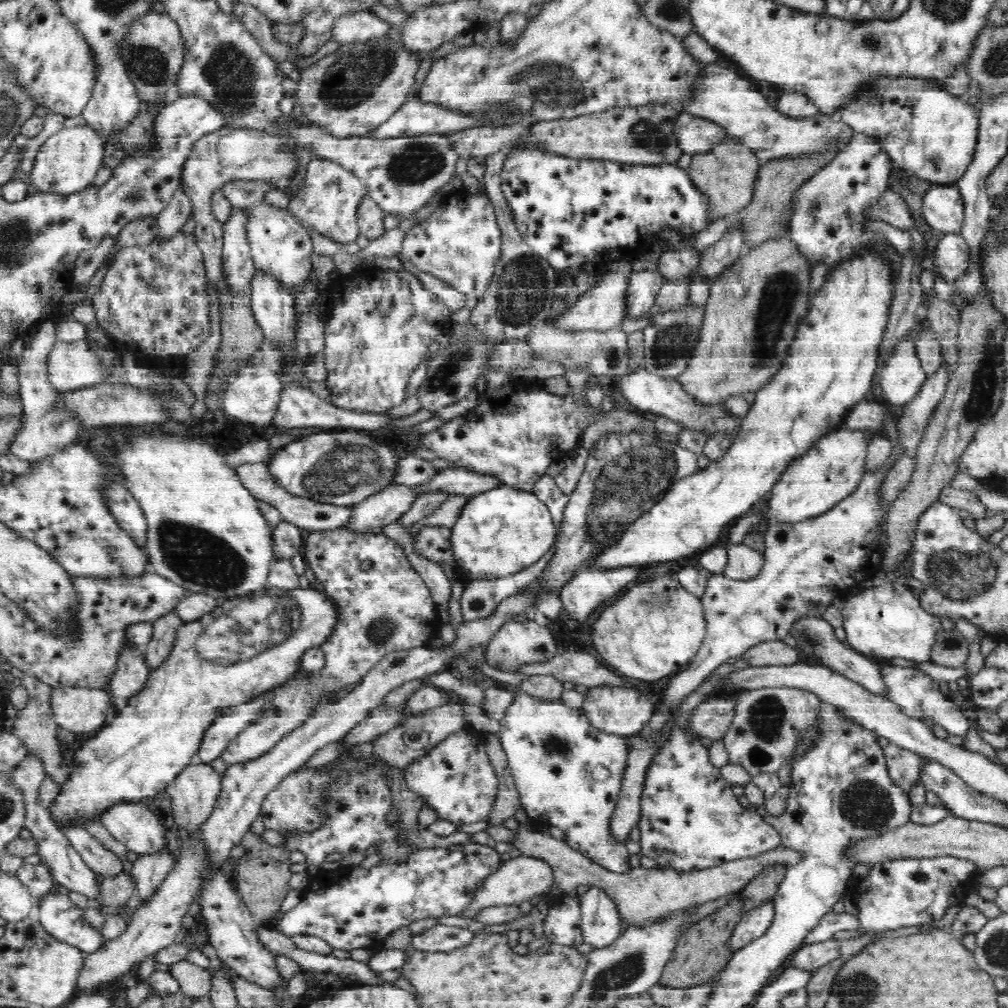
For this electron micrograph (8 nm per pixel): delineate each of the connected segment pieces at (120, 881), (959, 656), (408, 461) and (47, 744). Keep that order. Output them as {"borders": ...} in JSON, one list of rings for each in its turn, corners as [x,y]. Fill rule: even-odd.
{"borders":[[[[125,871],[103,879],[100,883],[100,889],[102,889],[102,896],[100,896],[96,908],[105,912],[105,915],[118,915],[120,906],[126,905],[128,900],[137,895],[138,892],[134,877],[130,877]]],[[[942,630],[932,648],[931,662],[944,667],[963,667],[969,658],[970,645],[958,630]]],[[[408,454],[406,458],[398,460],[398,468],[396,468],[392,483],[418,487],[420,484],[432,480],[438,473],[439,471],[434,468],[432,461]]],[[[25,672],[22,683],[22,686],[27,689],[30,701],[26,708],[18,711],[17,717],[14,719],[12,733],[22,741],[22,744],[26,745],[28,754],[40,757],[40,761],[44,765],[44,773],[51,776],[61,785],[67,780],[70,772],[64,758],[62,758],[60,745],[58,745],[58,740],[56,739],[58,724],[51,711],[51,693],[53,689],[35,678],[33,674],[25,674]]]]}

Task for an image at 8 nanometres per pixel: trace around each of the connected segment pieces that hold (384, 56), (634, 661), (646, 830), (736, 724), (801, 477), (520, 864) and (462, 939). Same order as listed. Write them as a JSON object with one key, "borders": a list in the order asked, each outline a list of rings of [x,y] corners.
{"borders":[[[[384,35],[366,42],[351,42],[330,46],[300,70],[296,96],[300,100],[302,114],[310,126],[320,126],[335,139],[353,139],[371,133],[379,124],[385,123],[407,100],[408,93],[416,84],[416,72],[420,66],[420,51],[411,51],[403,41],[392,41]]],[[[658,568],[657,577],[642,580],[642,584],[634,583],[628,591],[623,592],[618,600],[612,601],[602,609],[600,617],[594,622],[594,648],[612,668],[620,670],[622,676],[638,678],[638,680],[660,680],[670,674],[682,670],[700,651],[707,630],[702,630],[705,620],[703,604],[696,595],[688,592],[677,579],[674,568]]],[[[680,727],[671,730],[671,739],[663,744],[646,776],[638,828],[641,832],[639,854],[654,858],[658,862],[656,866],[674,871],[700,871],[738,859],[756,858],[781,844],[778,831],[763,816],[740,805],[738,797],[732,793],[731,784],[708,760],[708,747],[702,746],[697,736]]],[[[793,687],[744,691],[738,698],[731,725],[723,736],[730,763],[742,766],[751,777],[761,773],[777,774],[795,752],[802,732],[806,732],[810,724],[815,724],[821,706],[816,694]]],[[[841,428],[834,434],[828,433],[814,446],[793,460],[774,484],[764,511],[770,524],[800,522],[828,512],[840,500],[856,490],[865,474],[866,451],[874,432]]],[[[514,855],[513,859],[501,864],[498,869],[482,882],[482,888],[474,892],[474,896],[470,900],[471,904],[463,910],[463,914],[460,916],[466,916],[476,920],[477,916],[480,916],[486,908],[518,907],[523,900],[530,901],[533,896],[549,896],[549,890],[554,886],[553,873],[552,867],[542,859]]],[[[438,923],[424,932],[412,935],[410,946],[417,951],[450,952],[472,943],[474,931]]]]}

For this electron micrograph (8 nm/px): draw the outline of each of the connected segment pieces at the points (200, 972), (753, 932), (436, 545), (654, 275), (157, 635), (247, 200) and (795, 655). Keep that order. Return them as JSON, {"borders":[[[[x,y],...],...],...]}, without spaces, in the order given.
{"borders":[[[[184,959],[171,964],[168,972],[178,980],[180,992],[184,995],[196,998],[210,992],[212,982],[210,969],[196,966]]],[[[757,902],[755,908],[745,912],[734,927],[733,935],[729,938],[729,948],[737,951],[760,938],[772,924],[774,915],[774,902],[762,902],[762,904]]],[[[426,526],[413,537],[414,551],[418,551],[418,555],[422,558],[438,563],[438,565],[440,562],[453,564],[451,534],[451,528],[448,527]]],[[[648,270],[632,272],[630,274],[630,286],[626,300],[628,300],[628,317],[630,319],[650,313],[657,292],[661,291],[666,284],[666,278],[662,277],[659,270],[650,272]]],[[[175,612],[162,616],[151,623],[153,629],[152,640],[146,644],[146,665],[152,672],[159,668],[167,657],[170,656],[177,638],[177,631],[183,625],[183,621]]],[[[238,180],[228,183],[221,191],[234,210],[250,208],[252,205],[264,202],[264,195],[268,190],[276,189],[274,185],[262,180]]],[[[780,640],[758,644],[742,654],[751,666],[791,666],[800,662],[800,653],[796,647],[788,646]]]]}

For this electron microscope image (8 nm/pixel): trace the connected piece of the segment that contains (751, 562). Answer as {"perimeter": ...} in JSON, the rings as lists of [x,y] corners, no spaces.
{"perimeter":[[[746,544],[727,545],[727,563],[723,574],[734,580],[753,579],[761,572],[763,564],[763,553]]]}

